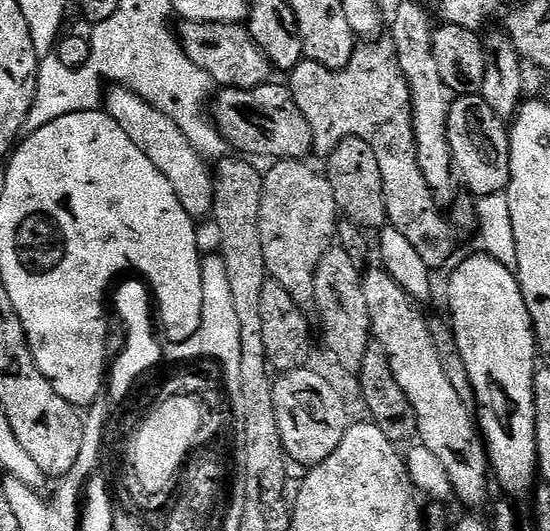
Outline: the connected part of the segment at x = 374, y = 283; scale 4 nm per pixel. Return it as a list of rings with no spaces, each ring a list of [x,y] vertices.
[[[376,267],[369,273],[367,270],[363,279],[366,307],[370,307],[371,334],[375,344],[386,351],[386,359],[390,359],[390,371],[394,371],[398,387],[406,391],[406,399],[410,399],[414,407],[419,444],[429,448],[431,454],[442,463],[452,484],[452,492],[458,499],[460,496],[462,504],[482,504],[488,497],[488,481],[490,485],[488,450],[474,424],[469,406],[462,403],[442,371],[438,347],[428,326],[429,318],[419,313],[417,303],[385,268]]]

